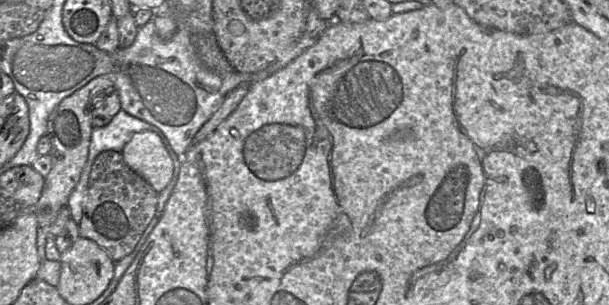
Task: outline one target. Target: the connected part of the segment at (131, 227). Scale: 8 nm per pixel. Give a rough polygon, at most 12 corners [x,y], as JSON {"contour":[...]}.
{"contour":[[120,152],[94,159],[79,236],[116,262],[156,212],[157,192]]}

